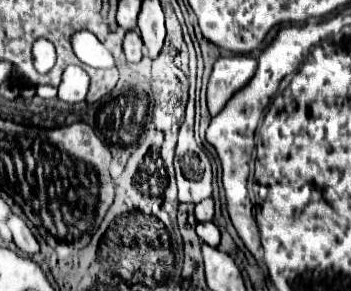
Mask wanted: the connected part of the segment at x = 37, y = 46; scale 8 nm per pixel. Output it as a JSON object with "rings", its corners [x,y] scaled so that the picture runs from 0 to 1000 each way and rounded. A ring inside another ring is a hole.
{"rings":[[[108,134],[91,162],[91,210],[97,210],[97,237],[125,258],[137,251],[154,216],[160,216],[160,175],[154,175],[154,155],[131,134]]]}

